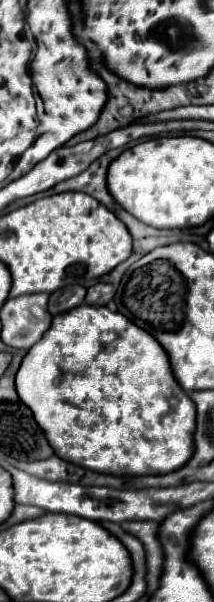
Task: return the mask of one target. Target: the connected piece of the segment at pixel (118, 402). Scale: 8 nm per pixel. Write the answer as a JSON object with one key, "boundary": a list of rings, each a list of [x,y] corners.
{"boundary":[[[80,305],[80,307],[72,309],[68,315],[54,317],[48,333],[44,333],[44,337],[22,359],[22,365],[16,373],[16,391],[18,391],[18,397],[32,409],[36,423],[44,429],[44,435],[48,437],[48,443],[52,445],[54,453],[66,461],[72,461],[74,465],[84,467],[84,469],[90,469],[96,473],[108,473],[108,475],[116,475],[116,477],[122,477],[122,475],[162,475],[162,473],[170,473],[170,471],[184,467],[192,457],[194,429],[196,429],[196,405],[190,397],[186,397],[180,391],[178,383],[174,381],[166,351],[158,345],[158,341],[152,335],[148,335],[144,329],[138,329],[124,315],[111,311],[107,306]]]}

